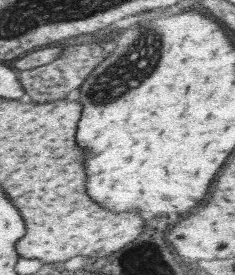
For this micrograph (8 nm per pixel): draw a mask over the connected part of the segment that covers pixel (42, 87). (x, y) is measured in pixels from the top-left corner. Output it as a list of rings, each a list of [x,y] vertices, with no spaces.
[[[97,42],[91,44],[74,44],[63,47],[60,54],[47,61],[46,65],[40,65],[29,70],[21,70],[18,75],[18,82],[23,88],[26,97],[34,103],[50,103],[55,100],[65,99],[65,95],[73,89],[77,89],[85,78],[106,58],[107,53],[97,45]]]

